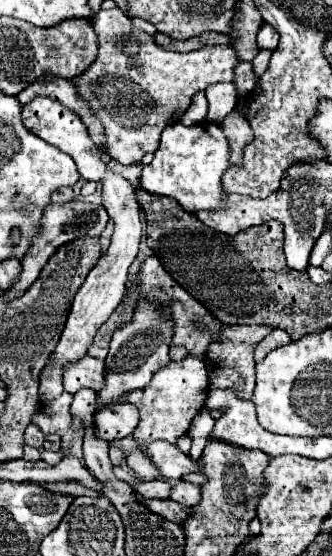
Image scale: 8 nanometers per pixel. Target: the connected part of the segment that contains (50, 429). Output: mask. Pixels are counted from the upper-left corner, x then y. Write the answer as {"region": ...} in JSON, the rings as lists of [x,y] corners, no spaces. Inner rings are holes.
{"region":[[[62,393],[58,399],[54,399],[54,403],[42,405],[42,407],[36,411],[32,423],[38,425],[44,435],[48,435],[48,433],[56,433],[56,435],[60,435],[60,437],[66,435],[66,433],[70,431],[70,421],[72,421],[70,403],[72,403],[72,397],[66,395],[66,393]],[[46,409],[50,409],[52,415],[44,415]]]}

